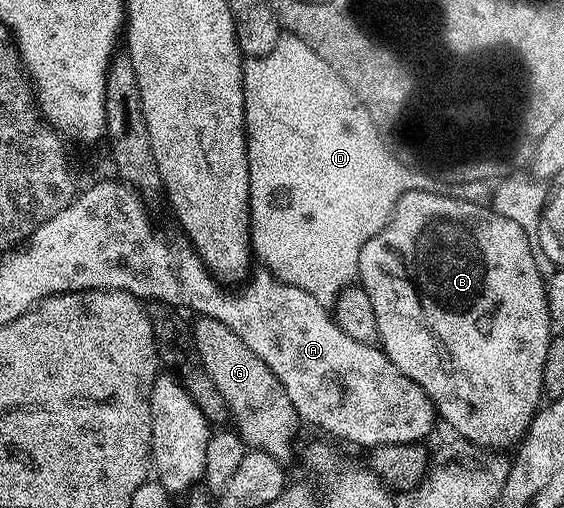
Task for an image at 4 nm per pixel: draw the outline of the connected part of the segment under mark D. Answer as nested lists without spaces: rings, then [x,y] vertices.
[[[291,34],[281,35],[280,40],[265,56],[254,56],[243,61],[244,65],[244,131],[248,134],[248,169],[250,170],[250,218],[252,219],[252,251],[255,259],[260,259],[265,269],[277,280],[306,290],[318,302],[331,306],[336,296],[344,288],[353,287],[360,275],[360,255],[362,246],[381,232],[392,216],[394,206],[407,192],[414,192],[412,184],[420,180],[408,180],[408,167],[405,161],[394,155],[379,128],[372,123],[367,111],[352,91],[344,85],[338,73],[314,51],[305,40]]]

